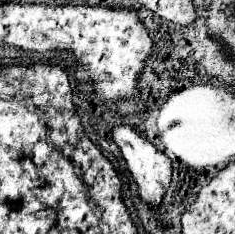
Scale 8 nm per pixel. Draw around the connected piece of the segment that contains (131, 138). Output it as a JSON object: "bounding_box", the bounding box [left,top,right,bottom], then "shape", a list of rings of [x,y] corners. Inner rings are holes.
{"bounding_box":[113,126,171,214],"shape":[[[117,126],[113,130],[113,140],[117,142],[117,146],[121,148],[121,154],[127,162],[127,168],[137,184],[137,194],[141,196],[141,200],[151,208],[151,212],[155,214],[163,196],[165,196],[165,190],[169,188],[169,182],[171,182],[171,160],[159,152],[149,140],[145,140],[143,136],[139,136],[135,132],[133,126]]]}

